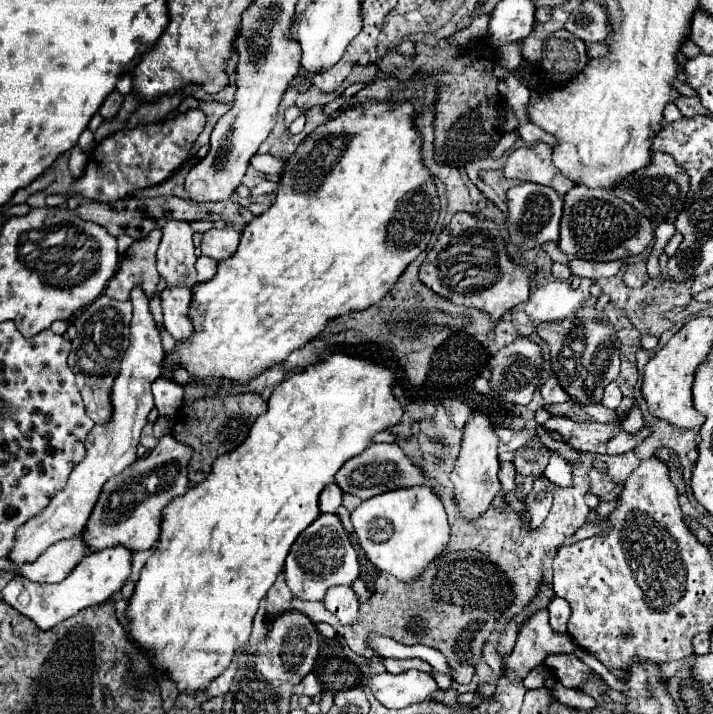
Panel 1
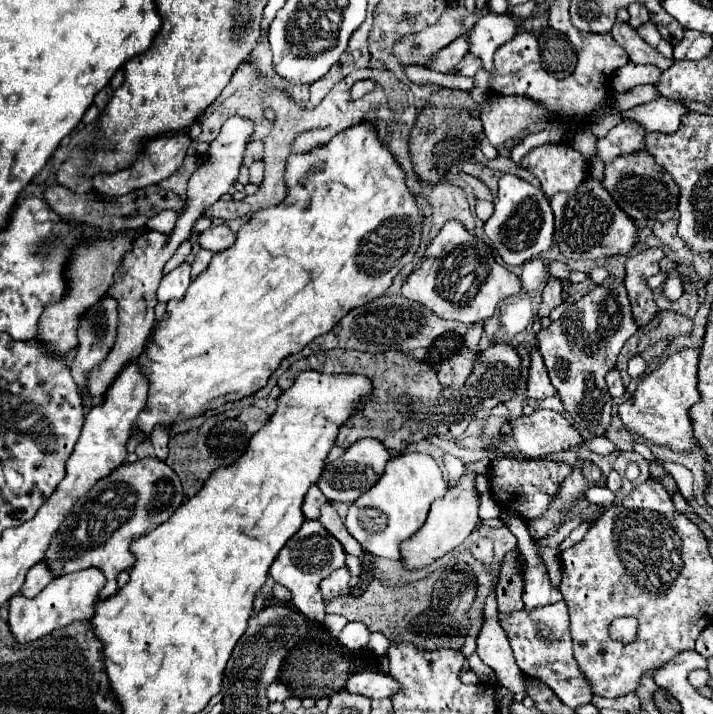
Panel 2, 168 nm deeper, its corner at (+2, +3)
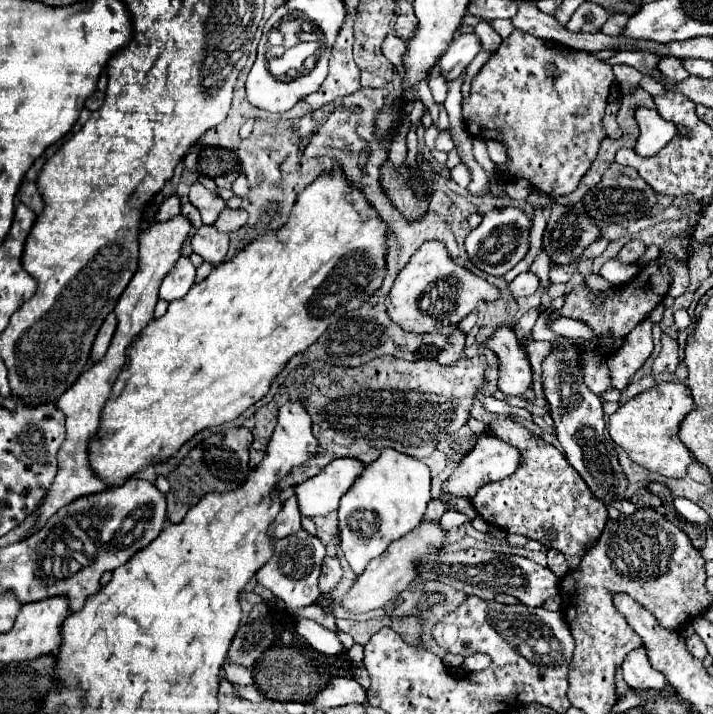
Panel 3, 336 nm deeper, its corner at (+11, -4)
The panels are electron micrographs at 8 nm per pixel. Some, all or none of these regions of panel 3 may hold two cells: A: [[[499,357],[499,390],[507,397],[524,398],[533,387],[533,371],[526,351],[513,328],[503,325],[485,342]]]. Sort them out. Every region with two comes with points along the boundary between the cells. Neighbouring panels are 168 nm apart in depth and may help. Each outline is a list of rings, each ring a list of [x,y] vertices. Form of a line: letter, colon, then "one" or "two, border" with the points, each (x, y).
A: one

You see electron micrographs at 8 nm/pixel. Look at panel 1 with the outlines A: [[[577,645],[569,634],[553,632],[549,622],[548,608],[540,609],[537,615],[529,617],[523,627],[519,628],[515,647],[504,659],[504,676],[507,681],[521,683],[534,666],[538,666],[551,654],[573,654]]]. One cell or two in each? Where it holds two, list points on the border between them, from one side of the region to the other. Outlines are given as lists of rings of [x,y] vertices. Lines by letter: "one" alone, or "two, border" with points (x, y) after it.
A: one

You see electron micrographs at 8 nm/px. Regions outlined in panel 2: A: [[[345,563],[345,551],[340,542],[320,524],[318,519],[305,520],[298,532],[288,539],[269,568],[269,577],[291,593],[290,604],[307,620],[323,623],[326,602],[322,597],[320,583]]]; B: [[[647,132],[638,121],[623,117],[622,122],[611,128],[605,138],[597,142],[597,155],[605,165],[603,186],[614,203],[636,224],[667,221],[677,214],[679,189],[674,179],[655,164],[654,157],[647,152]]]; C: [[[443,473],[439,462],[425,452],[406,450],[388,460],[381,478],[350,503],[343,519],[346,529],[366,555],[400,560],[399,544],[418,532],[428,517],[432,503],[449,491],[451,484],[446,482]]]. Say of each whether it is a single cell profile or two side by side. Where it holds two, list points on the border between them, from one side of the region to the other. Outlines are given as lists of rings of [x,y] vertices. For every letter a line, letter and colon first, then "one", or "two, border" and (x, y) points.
A: one
B: two, border (646, 151), (622, 153), (605, 165)
C: one

